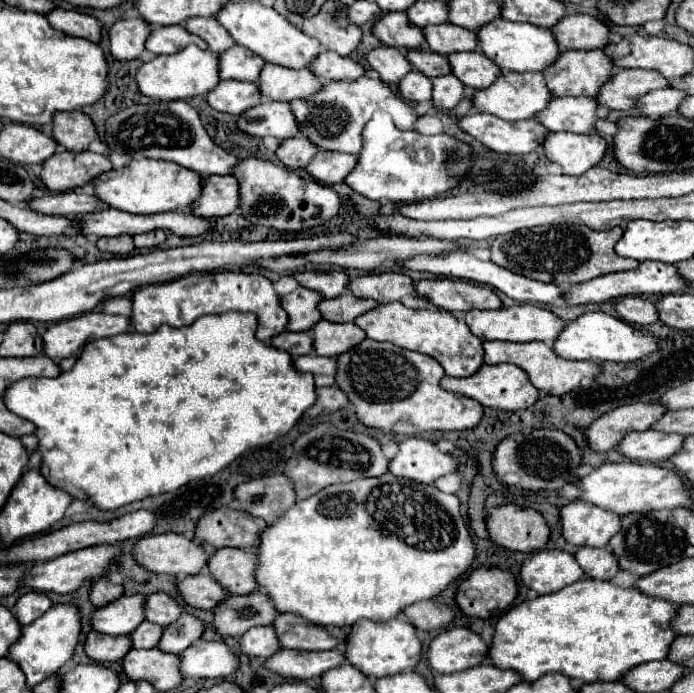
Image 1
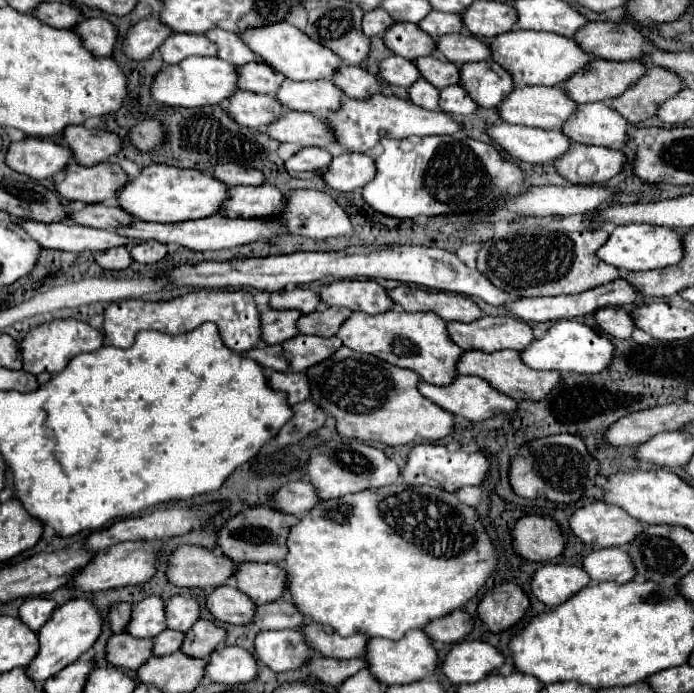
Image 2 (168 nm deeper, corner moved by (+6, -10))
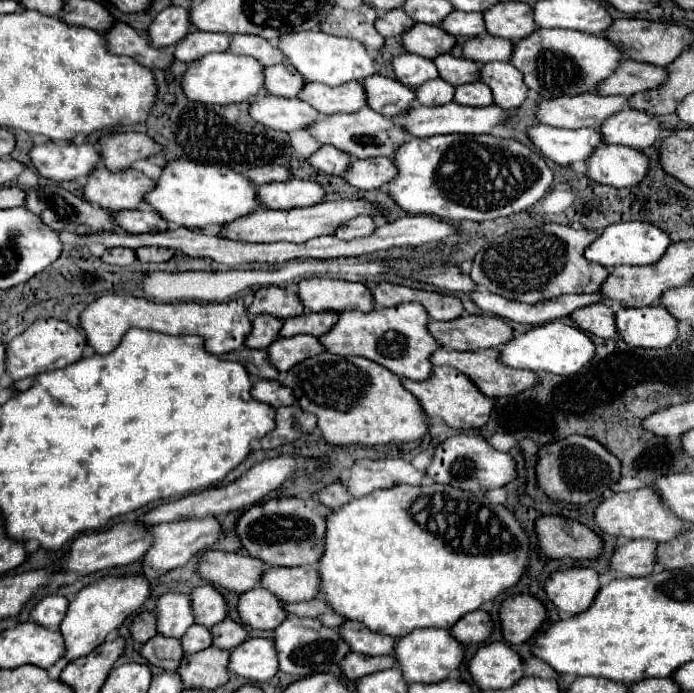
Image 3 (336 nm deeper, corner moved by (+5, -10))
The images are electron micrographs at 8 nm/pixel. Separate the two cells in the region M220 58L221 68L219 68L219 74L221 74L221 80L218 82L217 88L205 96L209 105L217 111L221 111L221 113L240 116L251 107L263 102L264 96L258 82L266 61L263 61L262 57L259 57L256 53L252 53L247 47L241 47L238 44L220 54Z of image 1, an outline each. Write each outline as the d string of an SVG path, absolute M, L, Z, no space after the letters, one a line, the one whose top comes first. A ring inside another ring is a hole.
M236 44L235 47L228 49L220 54L221 80L238 80L259 82L262 68L265 68L266 61L262 60L256 53L252 53L247 47Z
M220 80L217 88L205 98L209 105L217 111L235 116L242 115L264 100L257 82L238 80Z

